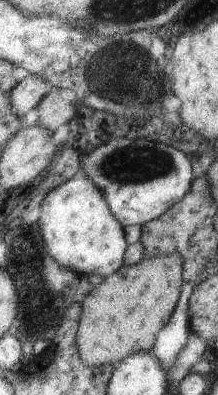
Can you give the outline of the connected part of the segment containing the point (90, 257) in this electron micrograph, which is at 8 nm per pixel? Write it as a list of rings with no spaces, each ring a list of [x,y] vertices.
[[[79,174],[51,190],[41,204],[39,223],[49,253],[68,270],[78,274],[110,276],[124,265],[129,247],[124,225],[115,217],[104,191],[89,177]]]

